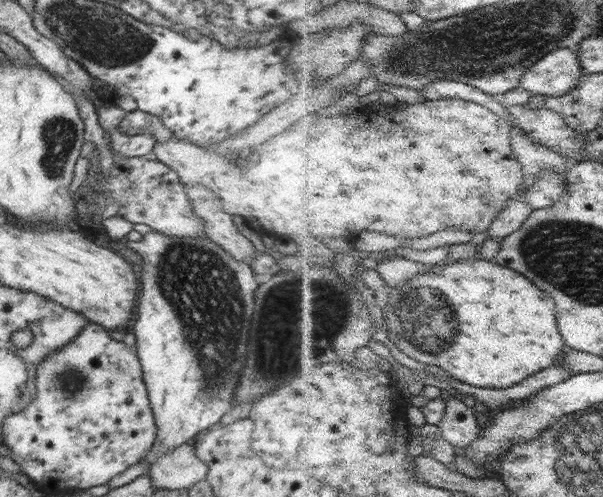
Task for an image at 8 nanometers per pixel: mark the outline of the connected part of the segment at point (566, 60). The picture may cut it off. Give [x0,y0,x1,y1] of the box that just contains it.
[521,47,584,97]

